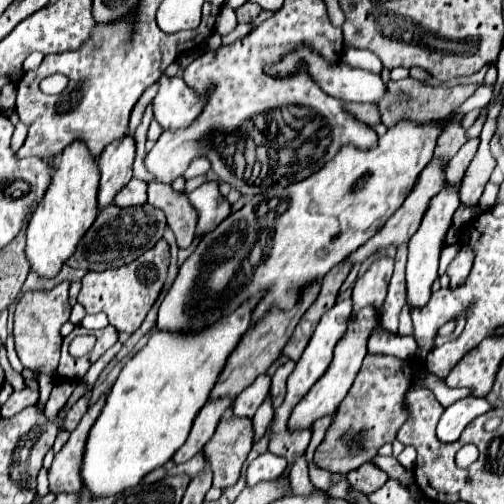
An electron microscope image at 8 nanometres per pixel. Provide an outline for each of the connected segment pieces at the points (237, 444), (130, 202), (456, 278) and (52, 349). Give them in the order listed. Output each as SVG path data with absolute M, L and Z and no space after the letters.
M223 417L215 435L203 447L203 457L213 471L215 487L229 487L239 479L243 461L253 443L253 421L245 417Z
M131 179L127 183L125 189L121 189L117 195L115 195L115 205L117 207L133 207L133 205L145 205L147 201L147 183L145 181L139 181L139 179Z
M461 249L459 255L451 261L449 269L447 269L447 275L451 279L451 287L459 287L461 283L465 283L469 271L471 271L471 265L473 265L473 253L469 249Z
M63 281L51 291L29 291L25 293L15 309L15 349L19 353L21 363L27 369L33 369L37 373L45 373L49 377L57 375L57 363L59 363L59 353L61 353L61 325L69 319L71 315L71 305L67 299L69 283Z

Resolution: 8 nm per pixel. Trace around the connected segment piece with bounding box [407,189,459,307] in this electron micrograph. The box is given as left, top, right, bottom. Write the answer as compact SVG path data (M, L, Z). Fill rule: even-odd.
M459 189L455 191L441 191L431 203L429 211L425 211L421 227L415 231L415 235L409 241L409 259L407 259L407 301L409 305L425 305L431 295L431 285L439 277L439 255L443 247L443 239L451 227L451 217L455 209L459 207Z

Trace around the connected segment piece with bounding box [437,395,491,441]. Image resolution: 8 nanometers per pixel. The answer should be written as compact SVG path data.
M471 395L465 397L465 399L455 401L441 415L439 425L437 425L437 437L441 441L459 439L461 431L469 425L469 421L473 421L475 417L487 413L489 409L491 409L491 405L485 399L477 399L477 397L471 397Z

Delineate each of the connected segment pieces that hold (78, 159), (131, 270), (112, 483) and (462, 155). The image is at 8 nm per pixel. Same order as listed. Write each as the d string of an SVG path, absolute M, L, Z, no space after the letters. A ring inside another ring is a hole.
M75 141L61 153L57 161L59 163L53 181L27 225L25 255L31 269L43 279L57 277L65 261L73 255L77 243L81 241L81 235L85 235L85 231L93 225L93 219L97 217L99 169L87 147L81 141Z
M159 239L155 247L145 251L139 259L135 259L129 265L117 267L117 269L105 269L105 271L89 271L81 283L81 293L79 293L79 303L85 307L87 313L107 313L109 323L117 327L121 333L135 333L145 315L149 313L151 305L159 297L159 291L165 285L167 279L167 269L169 269L171 253L169 253L169 243L165 239Z
M249 299L237 311L233 311L231 315L227 315L225 319L217 321L215 325L207 327L197 335L183 335L183 333L173 335L169 331L155 331L149 343L133 359L127 361L115 385L111 387L105 407L97 417L97 421L93 423L85 443L81 479L93 499L105 499L125 489L137 487L147 473L151 473L157 467L163 467L173 457L173 453L185 443L191 423L199 413L199 409L207 403L207 395L213 389L217 375L221 373L229 353L235 349L239 339L249 329L251 311L255 303L257 299Z
M469 139L469 141L459 149L459 153L447 163L447 167L445 167L447 189L453 189L453 187L459 187L459 185L461 185L463 171L469 167L469 163L471 163L475 151L477 151L477 145L479 145L479 139Z

